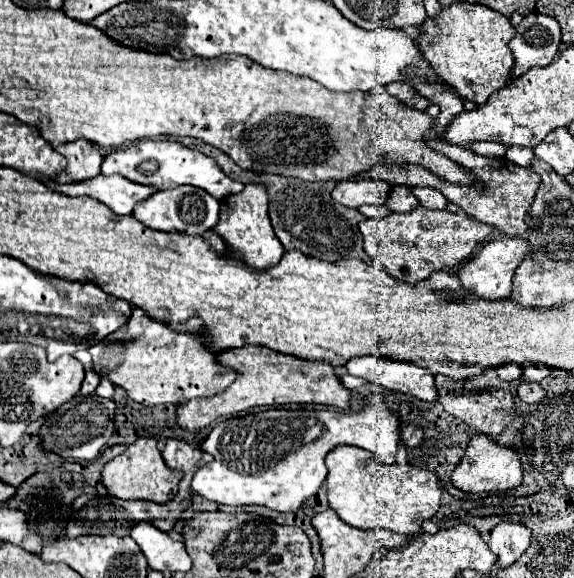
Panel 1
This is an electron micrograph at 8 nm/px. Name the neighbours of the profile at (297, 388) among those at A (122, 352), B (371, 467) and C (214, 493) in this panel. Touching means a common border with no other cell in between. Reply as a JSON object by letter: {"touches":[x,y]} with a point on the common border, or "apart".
{"A":{"touches":[220,391]},"B":"apart","C":{"touches":[228,416]}}

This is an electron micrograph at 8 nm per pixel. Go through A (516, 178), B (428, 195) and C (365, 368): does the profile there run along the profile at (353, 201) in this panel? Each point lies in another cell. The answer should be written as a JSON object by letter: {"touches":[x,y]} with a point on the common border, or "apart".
{"A":{"touches":[378,178]},"B":"apart","C":"apart"}

